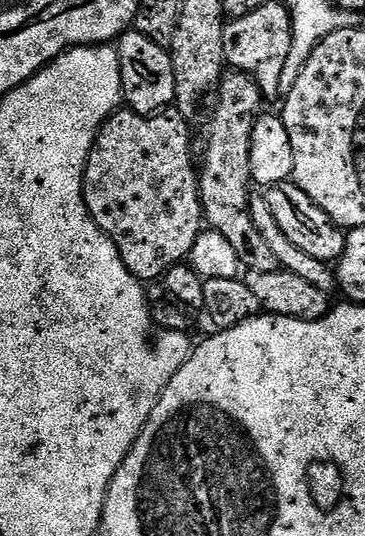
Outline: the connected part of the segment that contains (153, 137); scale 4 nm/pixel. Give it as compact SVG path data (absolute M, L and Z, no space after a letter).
M119 109L106 120L106 124L98 131L98 139L95 141L92 150L90 150L90 156L82 174L82 200L88 209L88 213L96 221L98 230L104 232L112 241L112 245L116 245L124 265L139 281L147 281L146 279L161 280L165 276L167 269L183 262L189 256L196 237L204 227L202 203L198 199L196 159L195 156L194 159L190 156L190 127L186 123L189 123L187 116L177 109L159 111L156 115L138 115L129 109Z

